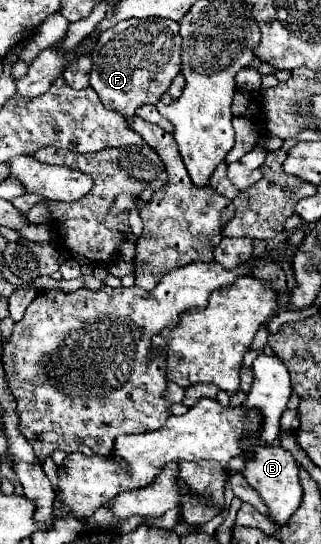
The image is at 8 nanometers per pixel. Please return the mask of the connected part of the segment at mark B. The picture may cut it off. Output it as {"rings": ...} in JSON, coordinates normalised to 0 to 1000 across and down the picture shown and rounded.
{"rings":[[[798,820],[791,831],[766,846],[766,860],[760,860],[754,871],[760,871],[766,886],[785,890],[785,897],[804,901],[810,915],[829,923],[829,930],[835,930],[841,945],[854,949],[860,963],[872,963],[872,967],[891,963],[941,923],[941,893],[935,893],[935,879],[928,879],[928,853],[910,842],[910,835],[891,831],[872,820]]]}

